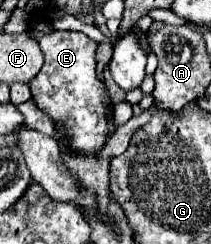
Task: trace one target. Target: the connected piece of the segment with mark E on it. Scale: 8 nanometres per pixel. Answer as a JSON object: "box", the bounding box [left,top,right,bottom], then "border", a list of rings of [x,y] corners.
{"box":[29,31,109,153],"border":[[[53,31],[53,33],[31,33],[37,43],[41,45],[41,51],[45,55],[45,65],[37,73],[37,77],[29,83],[33,101],[55,119],[57,133],[61,139],[69,139],[69,145],[73,149],[79,149],[81,153],[97,153],[105,141],[107,141],[107,105],[109,105],[109,91],[105,89],[103,81],[99,81],[95,73],[95,41],[79,31]]]}

